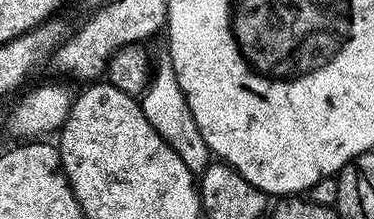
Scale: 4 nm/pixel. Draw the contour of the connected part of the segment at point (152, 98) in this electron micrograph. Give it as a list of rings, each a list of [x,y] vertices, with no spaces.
[[[161,50],[158,56],[154,55],[151,60],[151,75],[149,84],[139,97],[139,103],[143,110],[143,118],[151,122],[153,129],[161,135],[163,142],[179,154],[183,166],[194,174],[200,174],[211,163],[211,153],[207,142],[203,142],[203,134],[199,134],[199,126],[187,106],[187,98],[179,86],[179,78],[173,69],[173,63],[168,51]]]

